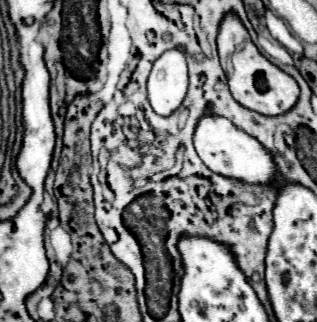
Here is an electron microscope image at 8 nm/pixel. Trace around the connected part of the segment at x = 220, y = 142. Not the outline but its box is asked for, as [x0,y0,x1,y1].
[194,114,274,184]

